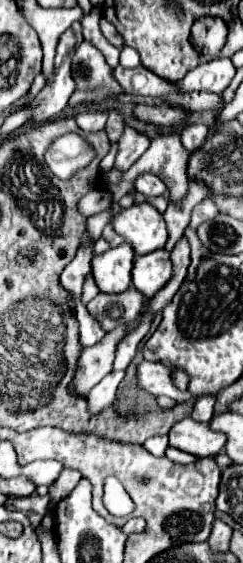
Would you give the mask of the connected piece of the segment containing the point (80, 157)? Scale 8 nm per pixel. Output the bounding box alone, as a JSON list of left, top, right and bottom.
[46,133,96,179]

